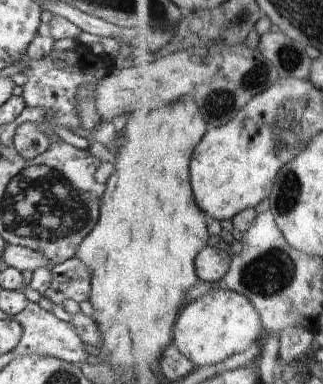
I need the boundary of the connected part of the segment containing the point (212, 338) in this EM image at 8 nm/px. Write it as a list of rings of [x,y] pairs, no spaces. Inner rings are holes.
[[[218,289],[188,303],[177,324],[175,344],[198,367],[220,364],[248,350],[256,340],[264,342],[266,327],[260,310],[244,294]]]

